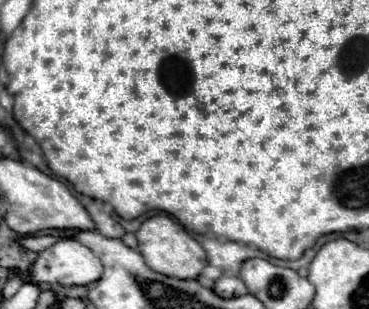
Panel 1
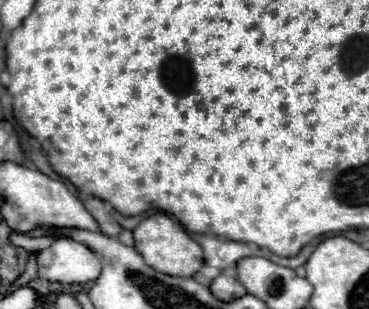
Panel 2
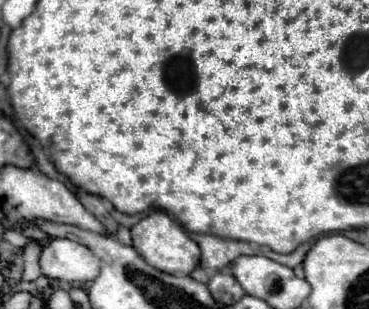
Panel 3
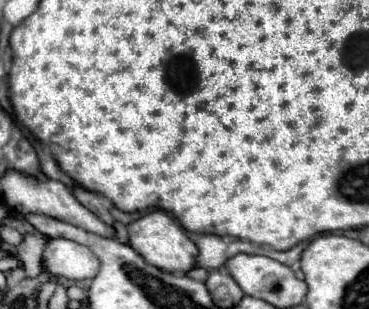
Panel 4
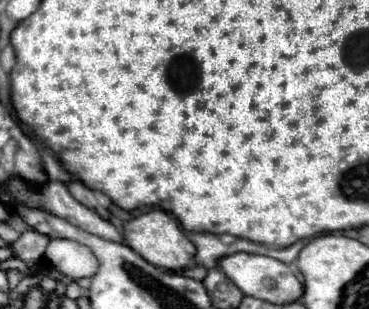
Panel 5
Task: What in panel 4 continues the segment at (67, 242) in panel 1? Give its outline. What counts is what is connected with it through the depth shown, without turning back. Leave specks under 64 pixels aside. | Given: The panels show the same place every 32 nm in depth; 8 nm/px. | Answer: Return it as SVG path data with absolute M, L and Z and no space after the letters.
M56 238L46 244L42 268L50 276L78 282L94 278L100 270L100 260L90 252L90 248L66 238Z

